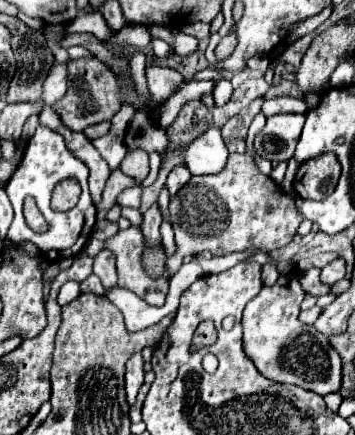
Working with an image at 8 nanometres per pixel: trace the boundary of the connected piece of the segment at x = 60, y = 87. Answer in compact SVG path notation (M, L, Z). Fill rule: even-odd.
M54 64L48 78L44 80L44 102L52 106L66 94L66 64Z

